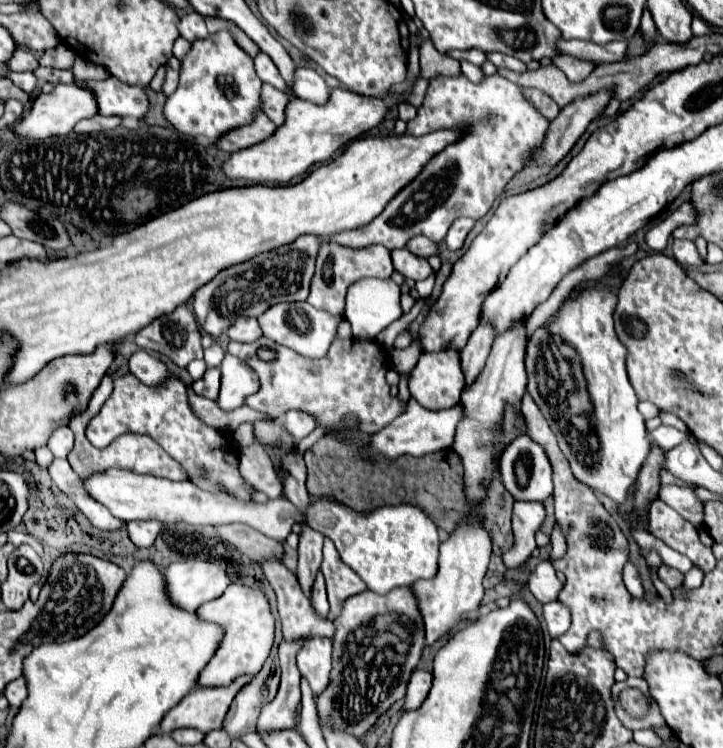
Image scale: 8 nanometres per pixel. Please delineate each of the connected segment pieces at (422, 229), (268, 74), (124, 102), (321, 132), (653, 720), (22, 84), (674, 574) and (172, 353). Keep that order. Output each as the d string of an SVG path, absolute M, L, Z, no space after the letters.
M464 75L434 79L418 115L408 121L408 135L426 135L438 129L464 129L462 137L434 155L404 189L400 189L368 225L342 231L330 239L346 247L382 243L388 249L406 247L410 235L424 235L440 243L458 217L484 217L506 183L526 167L534 149L540 149L550 123L522 97L520 89L502 75L490 75L474 85Z
M258 53L256 59L254 59L254 65L256 65L256 73L258 73L258 77L260 77L264 83L270 83L270 85L274 85L276 89L288 93L286 81L282 79L278 67L274 65L274 61L272 61L266 53Z
M108 77L104 81L86 81L80 85L94 91L100 115L134 115L142 119L150 111L150 101L146 89L142 87L126 85L114 77Z
M336 87L332 89L330 99L324 105L308 103L292 95L286 105L286 121L278 125L268 139L232 153L232 157L224 163L224 171L230 179L286 185L294 177L306 173L312 165L332 159L332 153L336 153L348 141L378 127L392 107L408 101L410 93L412 89L402 93L386 91L380 97L366 97L350 89Z
M655 701L650 702L650 713L644 719L630 719L630 715L626 715L622 709L616 709L616 715L618 715L618 719L624 717L624 719L620 719L622 725L626 725L632 731L636 731L636 729L652 729L652 727L656 729L656 727L664 727L666 725L666 721L664 721L664 717L662 717L662 713L660 713Z
M10 71L6 77L10 77L26 93L32 93L38 87L38 79L32 73L14 73L14 71Z
M660 565L660 567L656 569L656 573L658 573L658 577L660 577L670 589L680 587L680 583L682 583L682 579L684 579L684 575L682 575L680 571L676 571L674 567L668 567L668 565Z
M180 305L172 313L154 319L136 333L134 343L140 349L170 357L178 367L186 367L192 359L202 357L200 329L186 305Z

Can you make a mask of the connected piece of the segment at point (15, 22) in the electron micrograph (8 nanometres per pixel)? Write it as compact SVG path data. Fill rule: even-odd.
M34 9L16 15L2 15L2 25L10 31L18 47L46 51L60 43L58 33L50 25L50 21L46 21L44 15Z

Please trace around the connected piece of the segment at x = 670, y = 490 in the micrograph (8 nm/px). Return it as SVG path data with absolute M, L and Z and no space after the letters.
M660 485L658 499L662 499L672 509L676 509L694 527L702 527L702 501L694 495L694 491L690 487Z

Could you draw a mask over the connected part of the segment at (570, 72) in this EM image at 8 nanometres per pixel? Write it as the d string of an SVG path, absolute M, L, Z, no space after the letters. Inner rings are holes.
M570 55L554 57L554 65L556 65L558 69L562 69L562 71L566 73L566 77L568 77L570 81L574 81L574 83L576 83L576 81L584 81L584 79L590 75L590 71L594 69L592 63L574 59L574 57L570 57Z

